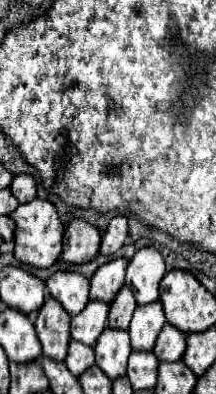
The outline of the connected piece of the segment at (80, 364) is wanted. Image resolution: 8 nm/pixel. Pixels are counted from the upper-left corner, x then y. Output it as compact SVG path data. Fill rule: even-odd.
M79 341L69 343L69 351L65 357L65 365L73 371L75 377L79 377L83 371L87 371L95 363L95 353L93 347L83 345Z

